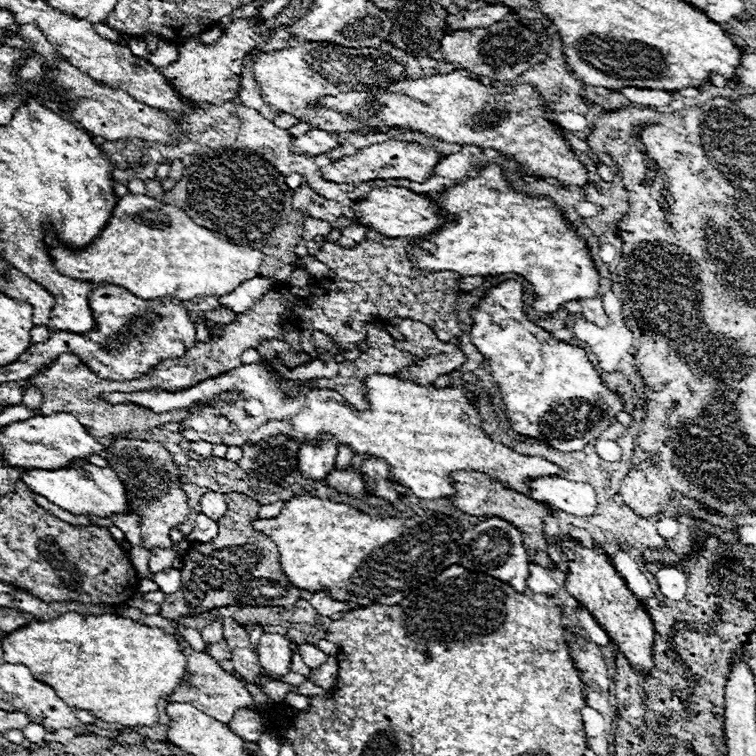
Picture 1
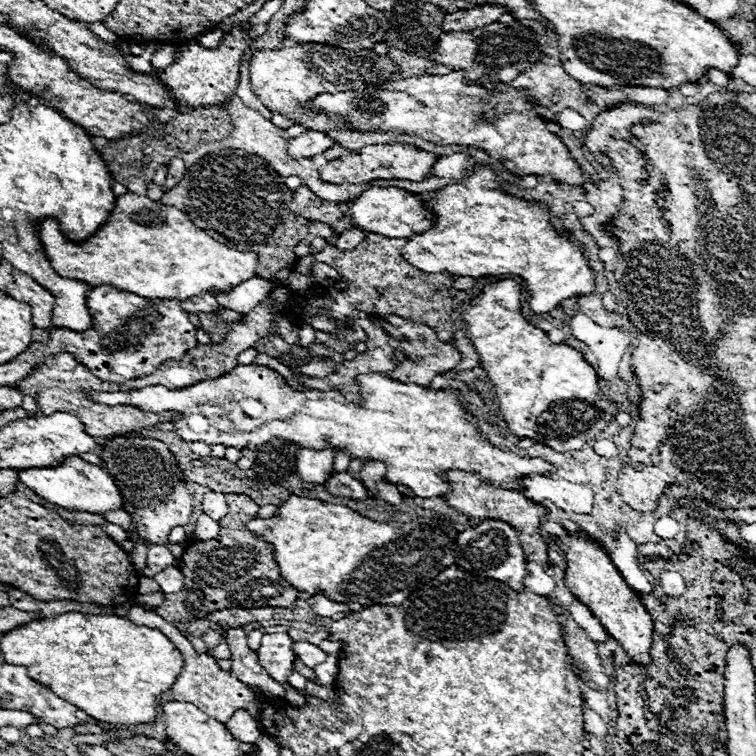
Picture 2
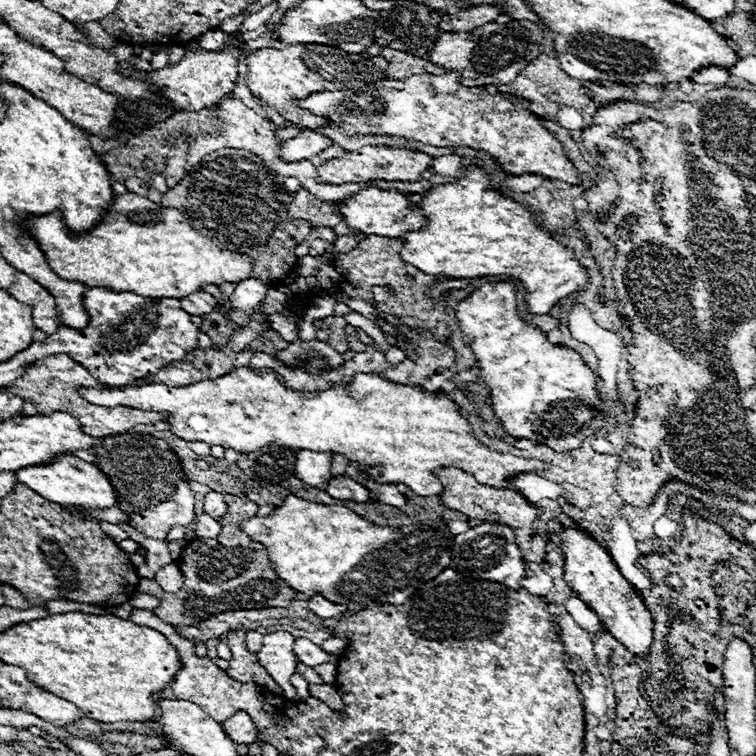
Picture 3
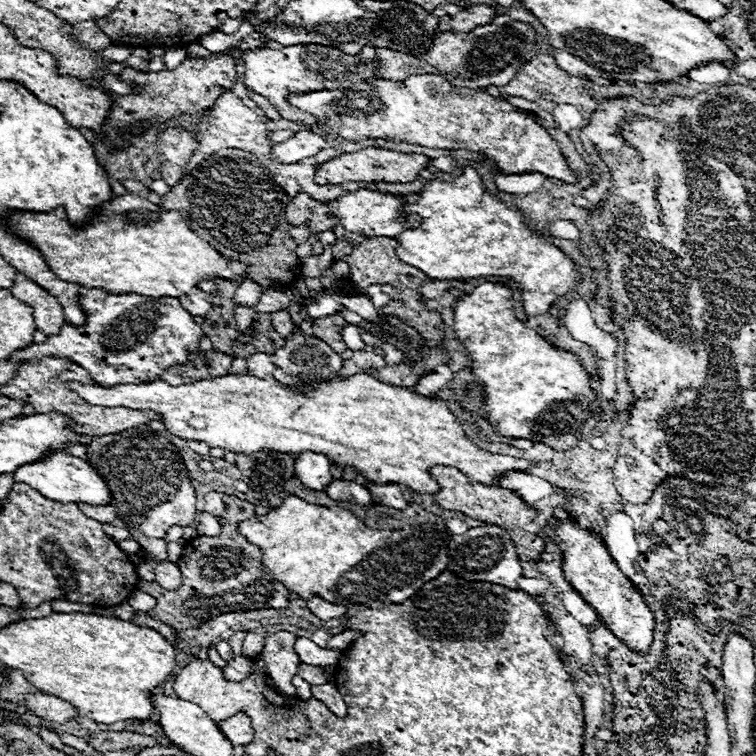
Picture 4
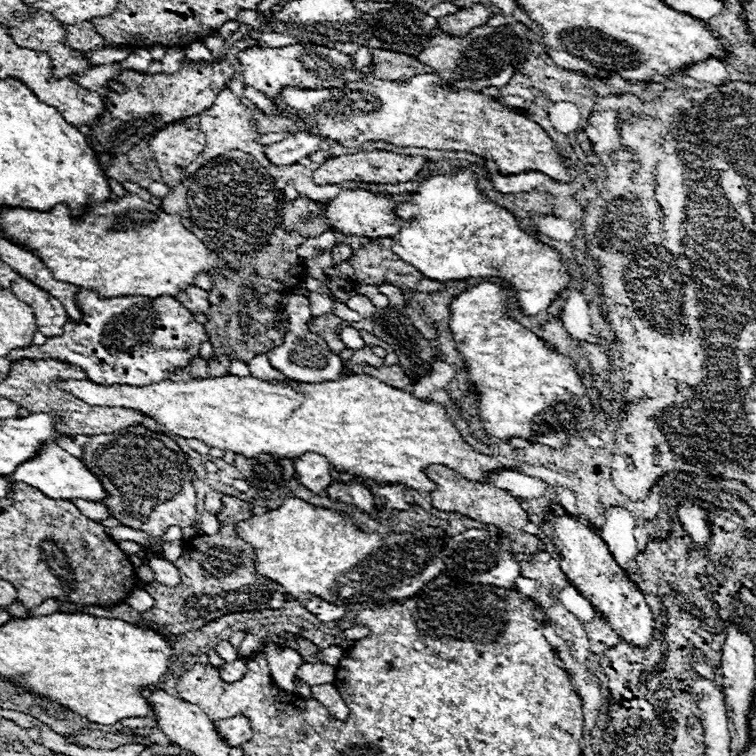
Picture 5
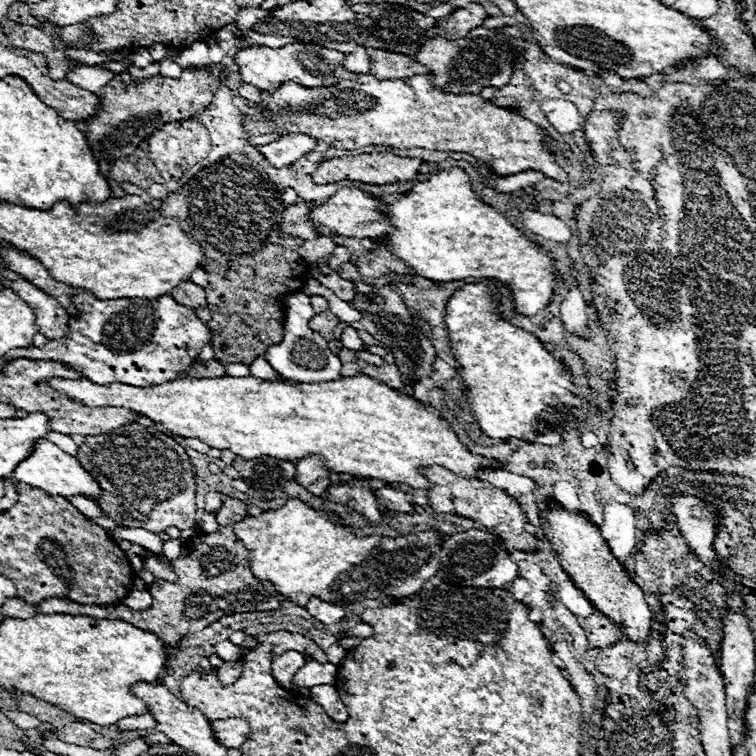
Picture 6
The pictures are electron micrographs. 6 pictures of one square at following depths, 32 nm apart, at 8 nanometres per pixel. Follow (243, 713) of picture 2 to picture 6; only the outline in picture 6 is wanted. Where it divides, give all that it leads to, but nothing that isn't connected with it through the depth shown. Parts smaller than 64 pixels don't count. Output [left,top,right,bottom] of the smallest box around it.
[212,718,250,748]

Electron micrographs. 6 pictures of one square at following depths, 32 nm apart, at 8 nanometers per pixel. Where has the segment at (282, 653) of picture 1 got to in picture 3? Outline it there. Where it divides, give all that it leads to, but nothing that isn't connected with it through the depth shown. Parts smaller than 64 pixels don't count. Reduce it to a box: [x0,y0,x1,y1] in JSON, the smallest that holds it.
[258,632,302,702]

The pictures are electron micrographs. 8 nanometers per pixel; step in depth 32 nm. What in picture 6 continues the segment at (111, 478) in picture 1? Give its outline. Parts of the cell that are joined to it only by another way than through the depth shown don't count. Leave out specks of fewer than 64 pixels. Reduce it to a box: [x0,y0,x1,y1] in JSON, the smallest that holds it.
[12,440,102,498]

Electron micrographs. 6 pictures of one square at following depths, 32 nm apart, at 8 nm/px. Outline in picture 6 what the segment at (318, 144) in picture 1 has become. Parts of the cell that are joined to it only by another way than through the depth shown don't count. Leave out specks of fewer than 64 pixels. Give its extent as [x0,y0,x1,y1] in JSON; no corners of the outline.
[260,134,318,168]

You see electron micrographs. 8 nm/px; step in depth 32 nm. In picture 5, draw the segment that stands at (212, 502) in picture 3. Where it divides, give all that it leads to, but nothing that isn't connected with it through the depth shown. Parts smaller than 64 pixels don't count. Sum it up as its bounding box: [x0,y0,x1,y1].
[204,490,224,516]

